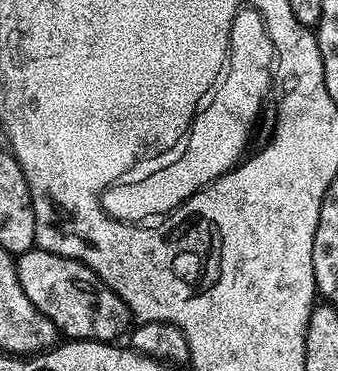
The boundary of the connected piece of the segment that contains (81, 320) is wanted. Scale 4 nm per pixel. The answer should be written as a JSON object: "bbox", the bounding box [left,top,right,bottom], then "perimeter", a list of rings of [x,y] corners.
{"bbox":[16,247,131,343],"perimeter":[[[34,247],[20,254],[16,262],[19,283],[27,299],[53,321],[58,334],[75,341],[113,343],[130,332],[131,314],[127,303],[82,261]]]}

